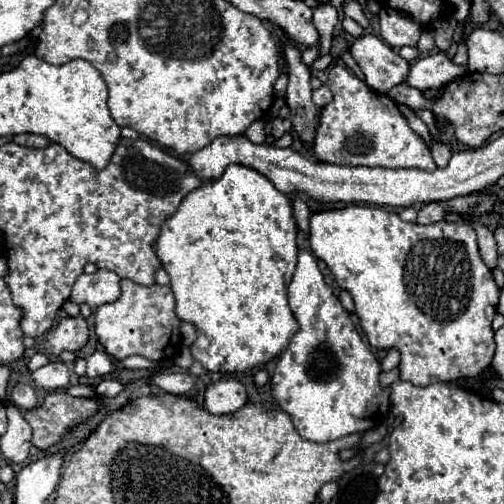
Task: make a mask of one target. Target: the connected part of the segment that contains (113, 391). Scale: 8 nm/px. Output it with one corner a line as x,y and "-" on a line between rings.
105,379
105,381
101,381
99,385
97,385
97,395
99,397
115,397
117,393
121,393
121,389
123,389
123,385
119,383
119,381
113,381
113,379

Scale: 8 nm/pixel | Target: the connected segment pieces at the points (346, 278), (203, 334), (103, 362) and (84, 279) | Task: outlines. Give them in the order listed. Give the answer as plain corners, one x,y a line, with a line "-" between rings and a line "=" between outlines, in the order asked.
351,205
339,211
323,211
323,213
315,213
311,217
311,235
309,235
309,243
311,243
311,251
323,259
327,263
327,267
333,277
345,291
349,291
349,295
355,301
355,313
361,321
361,329
369,341
371,347
379,349
379,351
389,351
389,349
397,349
401,353
401,363
399,363
399,379
401,381
409,381
413,385
429,385
431,381
445,381
451,383
459,377
477,377
483,369
487,369
493,361
495,355
495,339
493,339
493,329
491,329
491,321
497,315
497,303
499,303
499,287
493,279
491,269
481,261
479,255
479,247
477,247
477,237
475,231
469,225
457,225
457,223
445,223
439,221
437,225
419,225
419,223
405,223
399,219
397,213
387,213
383,209
377,207
361,207
361,205
=
227,167
225,173
219,179
205,181
203,187
193,189
181,201
177,211
161,223
161,233
159,233
157,241
153,243
153,249
155,249
163,269
169,273
171,289
173,289
175,303
177,303
175,305
177,317
181,321
191,323
197,329
197,339
191,345
191,355
207,371
211,371
211,373
219,373
219,371
243,373
247,369
253,369
257,365
263,365
263,363
271,361
273,357
277,357
287,347
291,335
297,331
297,321
295,321
295,317
293,317
293,313
291,313
291,309
287,305
287,287
291,283
291,275
293,275
295,265
297,265
297,241
295,239
297,239
297,225
295,225
295,219
293,219
293,205
291,205
289,197
285,193
277,191
273,187
273,183
265,175
261,175
259,171
249,169
249,167
=
97,351
87,359
87,377
95,379
95,377
105,377
113,371
113,363
109,359
107,353
=
97,269
93,275
79,275
73,291
69,295
69,301
73,303
87,303
93,309
111,303
119,297
119,277
113,271
107,269

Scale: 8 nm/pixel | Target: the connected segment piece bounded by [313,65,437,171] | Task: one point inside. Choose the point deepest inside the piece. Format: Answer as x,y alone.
372,121

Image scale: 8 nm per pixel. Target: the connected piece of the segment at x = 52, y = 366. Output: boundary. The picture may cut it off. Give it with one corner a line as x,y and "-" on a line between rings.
51,361
49,365
33,371
33,381
45,391
65,389
69,385
69,367
63,361

